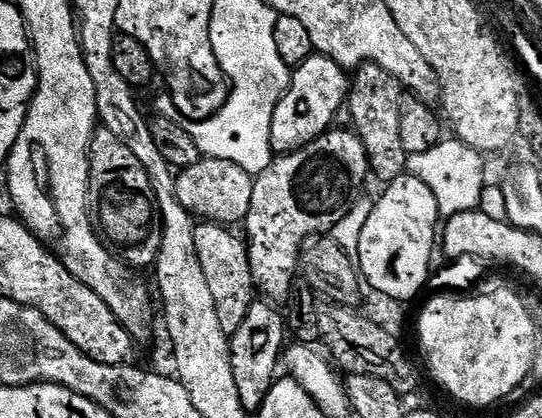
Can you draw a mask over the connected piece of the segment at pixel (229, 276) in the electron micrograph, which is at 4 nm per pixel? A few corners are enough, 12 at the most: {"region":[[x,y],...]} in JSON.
{"region":[[195,226],[197,258],[229,334],[253,302],[247,246],[230,227]]}

